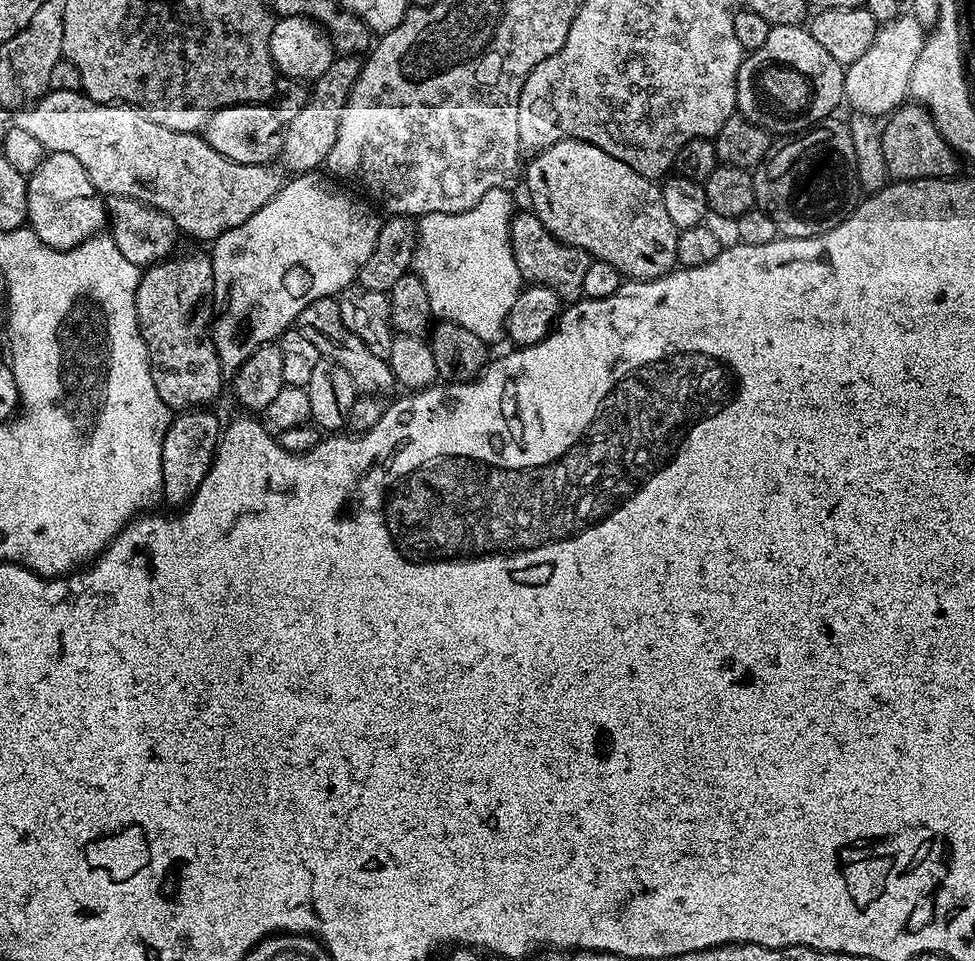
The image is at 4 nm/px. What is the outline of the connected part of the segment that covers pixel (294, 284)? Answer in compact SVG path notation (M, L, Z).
M319 171L293 175L289 184L288 181L281 183L278 194L274 194L274 198L270 198L270 202L266 202L258 214L246 218L242 226L226 230L226 234L211 245L214 282L228 291L224 301L221 304L219 301L219 311L215 313L210 328L212 345L225 373L235 374L242 362L254 354L254 350L279 341L280 335L295 325L298 314L302 314L310 302L318 302L318 298L323 296L335 297L349 287L359 277L361 266L370 258L378 242L381 217L331 175L320 175Z

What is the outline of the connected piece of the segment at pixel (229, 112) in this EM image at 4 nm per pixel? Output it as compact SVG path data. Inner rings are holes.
M267 103L231 104L228 108L218 109L209 118L202 129L202 135L207 144L218 150L218 154L234 162L271 165L279 157L284 145L285 127L285 121L281 119L280 113Z

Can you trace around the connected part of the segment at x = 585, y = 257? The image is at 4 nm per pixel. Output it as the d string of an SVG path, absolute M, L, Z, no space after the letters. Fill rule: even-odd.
M531 210L517 211L513 215L508 233L514 262L518 262L521 281L546 286L557 292L561 301L564 302L575 302L584 296L582 282L586 269L593 262L586 250L578 250L574 246L563 244L561 240L554 238L554 234L550 234L550 230L546 230L546 226L542 226L540 219Z

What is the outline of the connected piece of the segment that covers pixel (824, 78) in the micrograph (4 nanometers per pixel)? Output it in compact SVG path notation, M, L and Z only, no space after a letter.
M777 24L756 52L745 55L736 79L736 112L770 134L800 134L829 119L844 100L844 69L800 24Z

